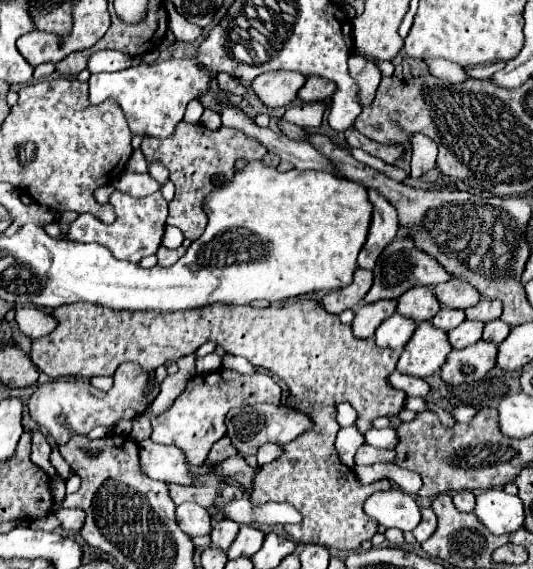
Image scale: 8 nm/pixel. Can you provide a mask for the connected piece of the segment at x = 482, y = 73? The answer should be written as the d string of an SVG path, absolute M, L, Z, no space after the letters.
M499 61L487 66L478 66L475 68L466 68L467 74L469 76L480 79L480 80L486 80L489 79L495 72L503 69L505 67L504 61Z

